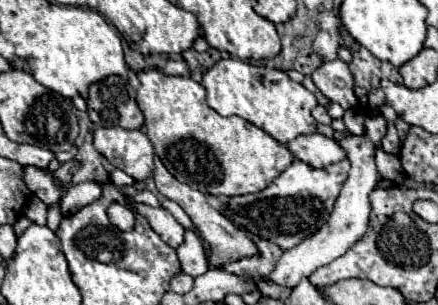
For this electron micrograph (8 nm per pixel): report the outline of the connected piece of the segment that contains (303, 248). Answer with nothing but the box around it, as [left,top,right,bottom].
[270,114,386,286]

